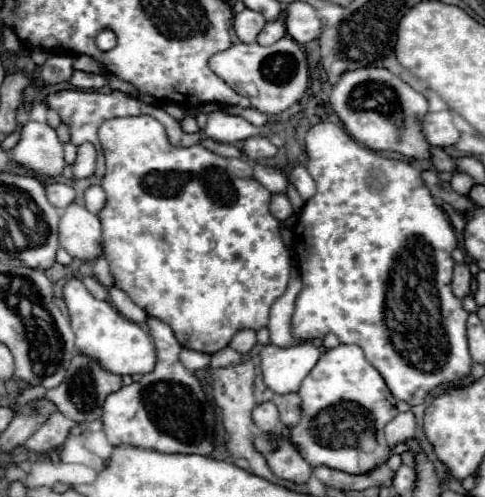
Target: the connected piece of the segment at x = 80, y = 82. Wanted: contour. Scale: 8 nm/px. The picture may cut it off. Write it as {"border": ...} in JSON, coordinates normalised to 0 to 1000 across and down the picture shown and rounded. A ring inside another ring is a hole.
{"border":[[[153,143],[144,167],[161,179],[206,179],[223,171],[223,159],[214,151],[194,151],[194,147],[173,147],[173,143]]]}

